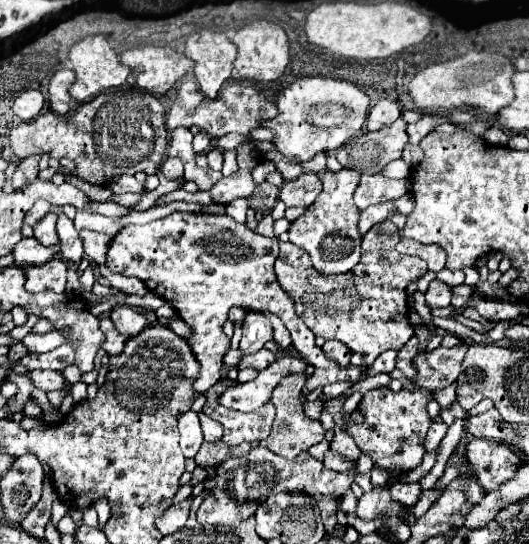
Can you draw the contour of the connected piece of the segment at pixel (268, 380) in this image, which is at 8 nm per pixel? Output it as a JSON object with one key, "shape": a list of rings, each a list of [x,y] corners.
{"shape":[[[281,356],[281,358],[277,358],[277,362],[273,362],[273,366],[267,366],[265,370],[261,370],[255,380],[237,382],[237,384],[229,386],[229,390],[225,390],[225,394],[221,394],[221,398],[217,398],[217,402],[221,402],[227,408],[233,408],[237,412],[253,412],[259,406],[263,406],[265,402],[269,402],[271,392],[275,390],[275,386],[281,382],[283,376],[287,376],[291,372],[303,372],[305,366],[307,366],[307,362],[301,358]]]}

